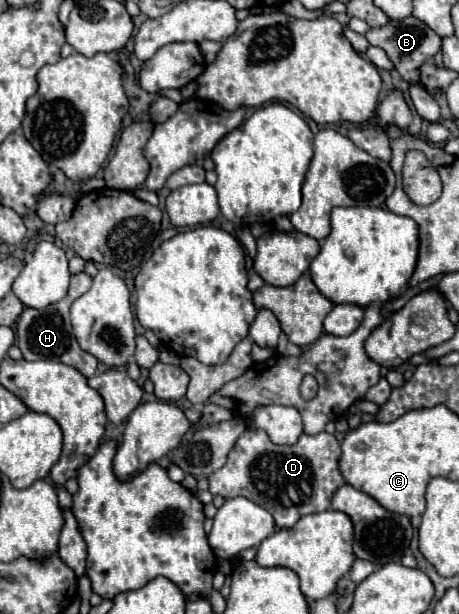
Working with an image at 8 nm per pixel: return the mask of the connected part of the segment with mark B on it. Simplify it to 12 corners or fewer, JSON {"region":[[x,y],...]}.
{"region":[[416,17],[368,29],[410,85],[442,39]]}

